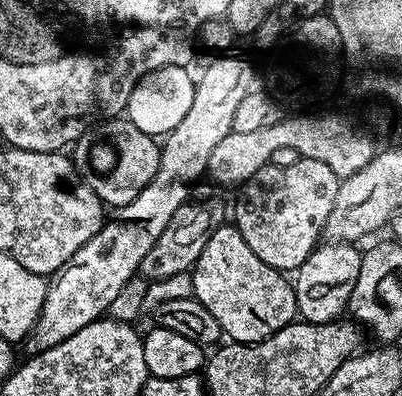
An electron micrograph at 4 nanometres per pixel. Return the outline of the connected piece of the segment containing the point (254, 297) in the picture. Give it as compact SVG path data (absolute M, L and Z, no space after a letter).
M224 223L217 231L213 231L209 243L205 243L205 251L201 251L190 276L193 297L204 305L213 318L217 319L222 332L232 342L248 345L254 341L269 339L269 335L281 331L281 327L290 325L292 321L296 320L294 284L288 278L286 281L283 278L286 276L280 270L269 267L264 261L257 259L257 255L253 255L249 243L245 243L241 231L236 229L234 224Z

